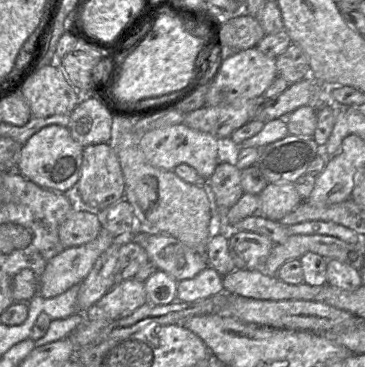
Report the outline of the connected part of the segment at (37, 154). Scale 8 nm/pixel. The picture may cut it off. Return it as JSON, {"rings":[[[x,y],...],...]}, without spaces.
{"rings":[[[52,124],[41,128],[22,146],[16,171],[36,185],[65,194],[74,194],[80,176],[84,147],[74,138],[68,127]]]}

